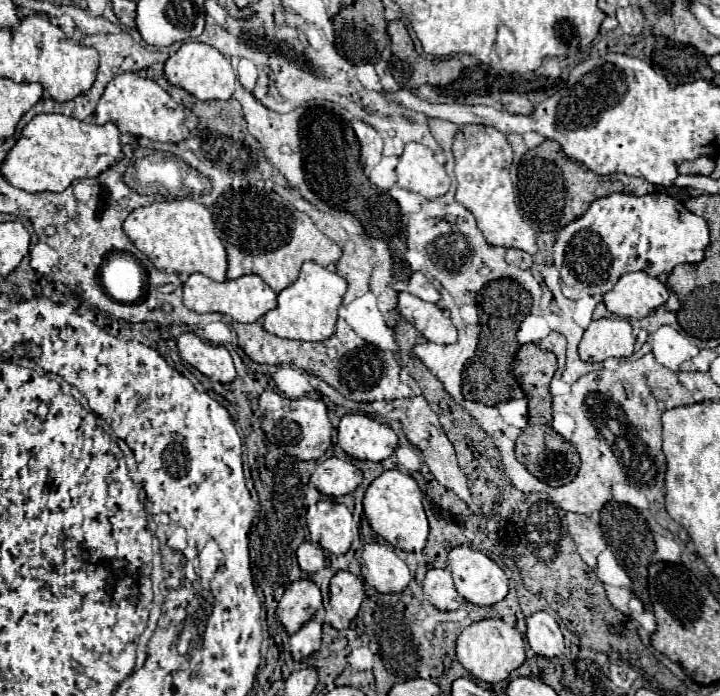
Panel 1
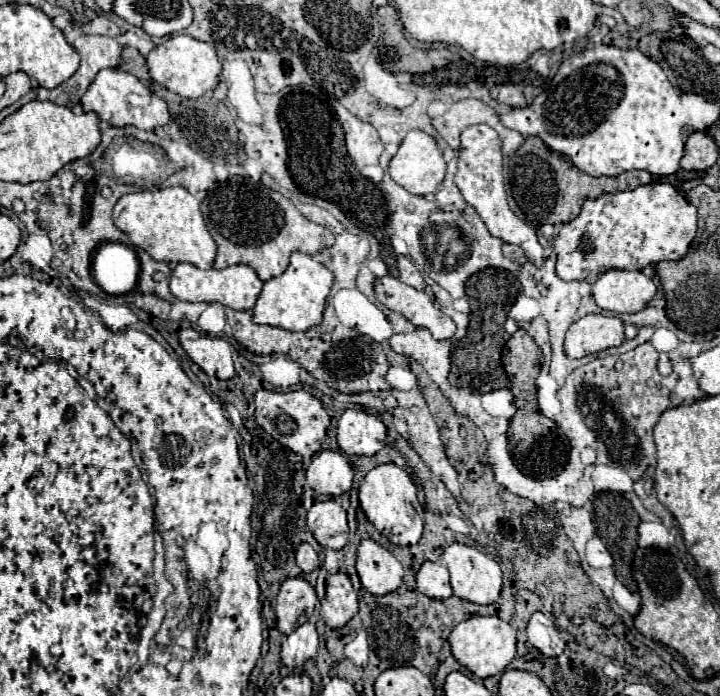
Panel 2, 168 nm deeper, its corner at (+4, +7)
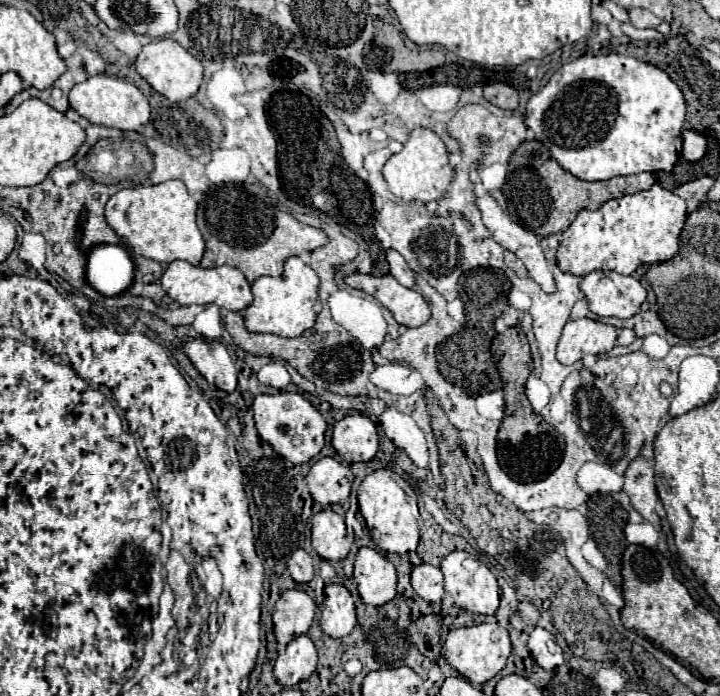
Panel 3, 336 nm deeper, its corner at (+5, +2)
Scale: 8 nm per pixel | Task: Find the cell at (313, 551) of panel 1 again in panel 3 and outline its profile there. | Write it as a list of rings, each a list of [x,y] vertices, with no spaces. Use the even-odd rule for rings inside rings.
[[[296,550],[292,554],[292,558],[288,560],[288,572],[294,578],[294,582],[298,582],[298,584],[310,582],[312,576],[314,576],[312,556],[306,550]]]

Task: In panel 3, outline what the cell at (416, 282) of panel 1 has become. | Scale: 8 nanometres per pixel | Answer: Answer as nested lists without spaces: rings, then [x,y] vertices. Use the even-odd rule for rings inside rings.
[[[388,250],[386,252],[386,260],[390,264],[390,274],[406,288],[414,288],[414,272],[408,268],[406,260],[396,252],[396,250]]]

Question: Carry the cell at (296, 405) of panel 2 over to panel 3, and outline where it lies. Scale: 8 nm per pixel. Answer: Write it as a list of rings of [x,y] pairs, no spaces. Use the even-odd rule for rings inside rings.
[[[280,392],[276,396],[260,394],[254,398],[252,410],[254,410],[254,420],[256,420],[260,438],[266,440],[280,456],[284,456],[292,464],[310,462],[314,456],[320,454],[320,450],[324,446],[326,420],[302,394],[298,394],[298,392],[296,394]]]

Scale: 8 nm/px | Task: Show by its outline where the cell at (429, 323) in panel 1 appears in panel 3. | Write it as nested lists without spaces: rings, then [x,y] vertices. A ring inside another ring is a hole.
[[[352,274],[346,278],[346,284],[358,288],[370,296],[374,296],[382,306],[386,306],[394,320],[402,326],[416,328],[430,320],[430,306],[422,298],[420,292],[412,288],[404,288],[394,276],[370,276],[370,274]]]

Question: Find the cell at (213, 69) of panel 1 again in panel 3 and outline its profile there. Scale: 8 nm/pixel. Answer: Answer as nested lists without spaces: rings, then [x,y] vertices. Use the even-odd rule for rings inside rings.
[[[162,38],[158,42],[146,44],[136,58],[136,70],[158,94],[166,96],[170,102],[182,102],[196,96],[204,80],[202,62],[196,60],[186,48],[182,48],[172,38]]]

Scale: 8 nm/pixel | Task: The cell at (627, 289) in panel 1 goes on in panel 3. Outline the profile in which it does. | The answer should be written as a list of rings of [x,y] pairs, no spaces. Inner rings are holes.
[[[590,272],[582,278],[580,290],[594,314],[614,318],[634,316],[648,294],[640,280],[618,272]]]

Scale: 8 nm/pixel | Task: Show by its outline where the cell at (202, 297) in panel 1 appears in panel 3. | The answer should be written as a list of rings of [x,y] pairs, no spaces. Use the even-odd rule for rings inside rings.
[[[176,260],[166,268],[166,272],[162,276],[162,288],[166,290],[166,294],[172,300],[176,300],[182,306],[184,304],[186,306],[188,304],[216,304],[216,306],[232,310],[232,312],[242,312],[254,300],[252,286],[244,278],[244,274],[232,266],[200,268],[200,266],[192,266],[192,264],[186,264],[182,260]]]

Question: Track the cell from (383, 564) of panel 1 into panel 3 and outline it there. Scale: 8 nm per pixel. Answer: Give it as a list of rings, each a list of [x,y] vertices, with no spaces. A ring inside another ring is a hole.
[[[360,548],[354,562],[354,582],[364,604],[382,606],[396,596],[396,568],[374,548]]]

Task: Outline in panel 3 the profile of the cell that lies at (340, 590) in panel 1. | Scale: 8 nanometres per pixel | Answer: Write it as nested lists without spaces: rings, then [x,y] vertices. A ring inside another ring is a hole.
[[[328,584],[324,588],[320,628],[332,638],[348,636],[356,626],[356,608],[344,584]]]

